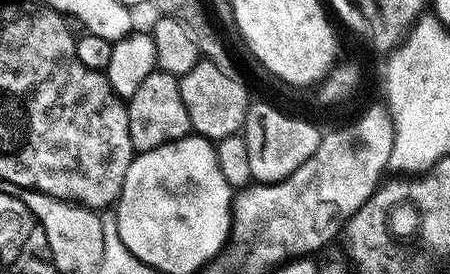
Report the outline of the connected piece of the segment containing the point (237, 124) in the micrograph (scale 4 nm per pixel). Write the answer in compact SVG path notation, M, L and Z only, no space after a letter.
M202 59L178 80L182 91L182 104L186 106L186 115L190 115L193 134L207 137L215 143L226 139L226 135L234 135L243 130L250 96L248 97L247 87L236 78L236 75L221 71L214 67L212 61Z

